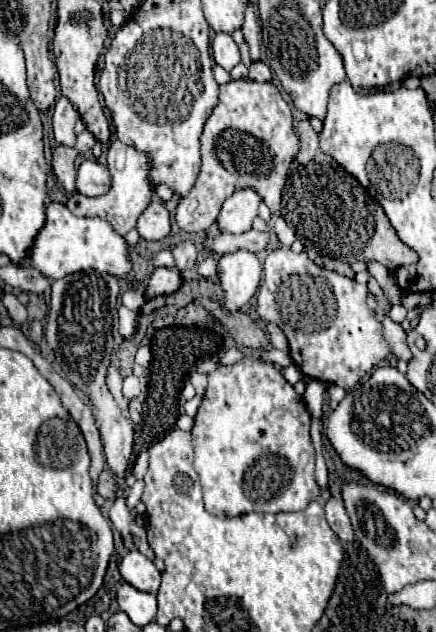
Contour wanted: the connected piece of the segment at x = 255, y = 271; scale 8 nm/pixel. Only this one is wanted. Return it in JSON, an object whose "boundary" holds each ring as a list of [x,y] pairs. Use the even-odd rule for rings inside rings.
{"boundary":[[[237,250],[223,254],[219,258],[219,282],[225,292],[225,306],[229,310],[239,310],[247,304],[261,280],[261,262],[257,254],[247,250]]]}

